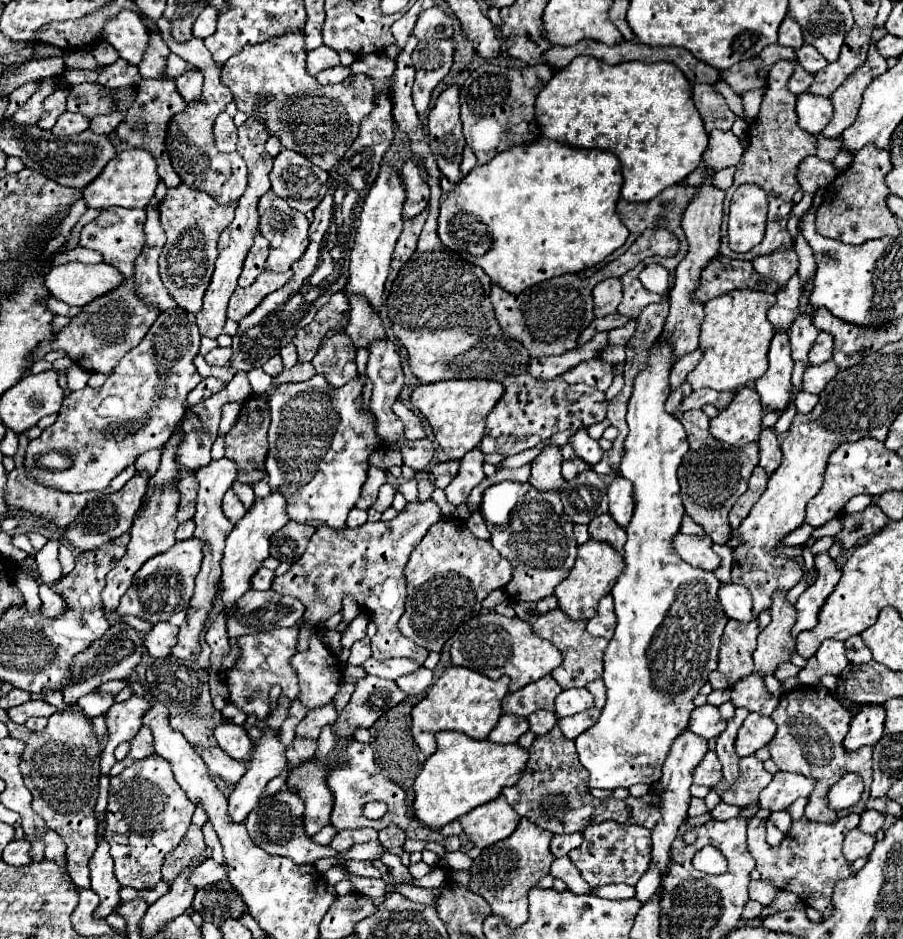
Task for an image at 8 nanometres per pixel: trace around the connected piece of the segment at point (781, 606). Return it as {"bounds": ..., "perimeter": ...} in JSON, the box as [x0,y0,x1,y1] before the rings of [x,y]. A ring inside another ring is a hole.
{"bounds":[753,591,797,675],"perimeter":[[[787,591],[773,595],[771,623],[767,629],[759,633],[757,649],[753,653],[755,659],[755,673],[759,675],[773,675],[779,663],[789,661],[789,655],[795,651],[795,639],[789,635],[793,627],[793,619],[797,617],[795,607],[787,603]]]}

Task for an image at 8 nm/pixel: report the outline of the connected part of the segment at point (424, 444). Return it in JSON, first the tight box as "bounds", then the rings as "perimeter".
{"bounds":[401,437,435,471],"perimeter":[[[427,437],[419,439],[419,441],[407,441],[401,447],[401,455],[403,455],[403,465],[407,465],[415,471],[423,471],[433,459],[435,447]]]}

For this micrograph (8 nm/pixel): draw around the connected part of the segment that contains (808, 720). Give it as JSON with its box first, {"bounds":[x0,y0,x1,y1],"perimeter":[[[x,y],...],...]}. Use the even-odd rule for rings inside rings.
{"bounds":[769,687,873,823],"perimeter":[[[801,687],[801,689],[789,691],[789,693],[781,695],[779,701],[781,703],[779,703],[777,711],[773,711],[773,715],[771,715],[771,719],[777,723],[777,735],[773,737],[773,743],[769,745],[769,751],[771,751],[771,759],[775,761],[775,765],[781,771],[801,773],[801,775],[813,777],[817,781],[815,789],[813,789],[813,793],[809,797],[809,803],[805,807],[805,817],[809,821],[829,823],[829,821],[835,821],[841,815],[863,813],[863,807],[865,807],[865,803],[869,799],[869,785],[873,780],[873,747],[861,747],[859,751],[847,751],[843,747],[843,739],[845,739],[845,735],[849,731],[849,725],[851,725],[851,719],[853,719],[849,709],[845,709],[831,695],[827,695],[823,699],[817,697],[817,691],[811,689],[811,687]],[[845,773],[861,775],[861,779],[865,783],[865,791],[863,791],[859,803],[849,807],[847,811],[829,811],[827,791]]]}

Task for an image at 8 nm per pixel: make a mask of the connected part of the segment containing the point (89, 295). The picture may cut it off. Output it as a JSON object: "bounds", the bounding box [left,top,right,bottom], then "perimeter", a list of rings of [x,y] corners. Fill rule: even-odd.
{"bounds":[45,261,125,307],"perimeter":[[[71,261],[51,267],[51,271],[45,275],[47,289],[55,299],[79,307],[117,289],[123,281],[125,277],[109,263],[85,265],[79,261]]]}

